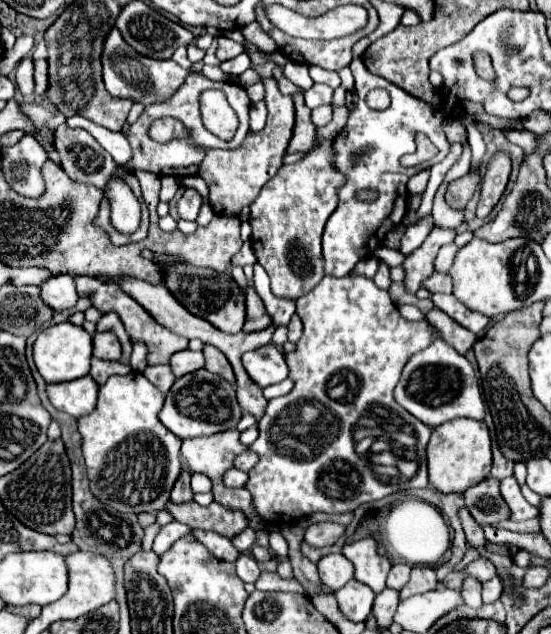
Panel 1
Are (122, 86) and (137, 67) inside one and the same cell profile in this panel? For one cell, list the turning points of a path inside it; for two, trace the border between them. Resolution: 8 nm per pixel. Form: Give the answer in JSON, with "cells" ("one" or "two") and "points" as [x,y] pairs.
{"cells":"one","points":[[135,80]]}

